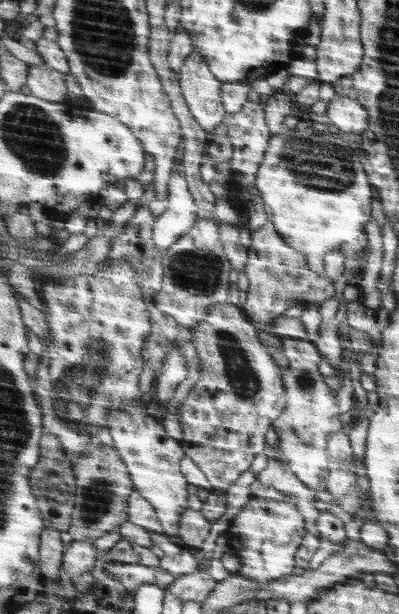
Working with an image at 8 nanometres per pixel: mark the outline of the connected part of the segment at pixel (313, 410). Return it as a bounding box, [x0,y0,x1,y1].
[274,337,344,491]

